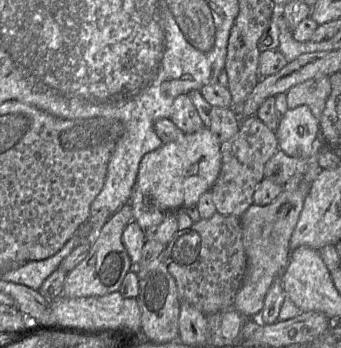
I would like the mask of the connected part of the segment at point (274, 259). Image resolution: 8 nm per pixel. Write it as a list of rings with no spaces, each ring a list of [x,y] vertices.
[[[315,150],[307,162],[308,164],[306,172],[295,191],[282,191],[272,203],[266,206],[257,206],[252,203],[252,205],[239,217],[242,229],[242,241],[247,258],[247,267],[242,279],[241,286],[235,296],[233,307],[248,318],[259,318],[259,314],[263,309],[265,296],[277,276],[282,276],[283,283],[283,272],[286,268],[290,255],[289,242],[291,235],[298,222],[304,205],[304,200],[311,188],[311,185],[319,173],[322,171],[322,168],[318,164]]]

